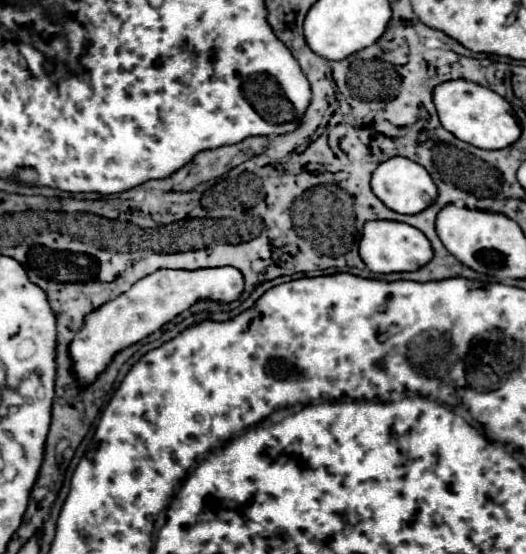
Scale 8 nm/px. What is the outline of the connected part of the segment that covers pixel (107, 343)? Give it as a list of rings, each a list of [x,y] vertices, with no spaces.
[[[215,267],[201,271],[175,271],[175,269],[159,269],[145,279],[139,279],[125,295],[105,303],[89,315],[85,327],[75,335],[69,345],[73,371],[81,383],[91,383],[105,369],[105,363],[113,359],[113,355],[125,349],[131,343],[147,337],[157,331],[161,325],[171,321],[175,315],[189,309],[199,299],[213,301],[235,301],[243,291],[243,275],[235,267]]]

